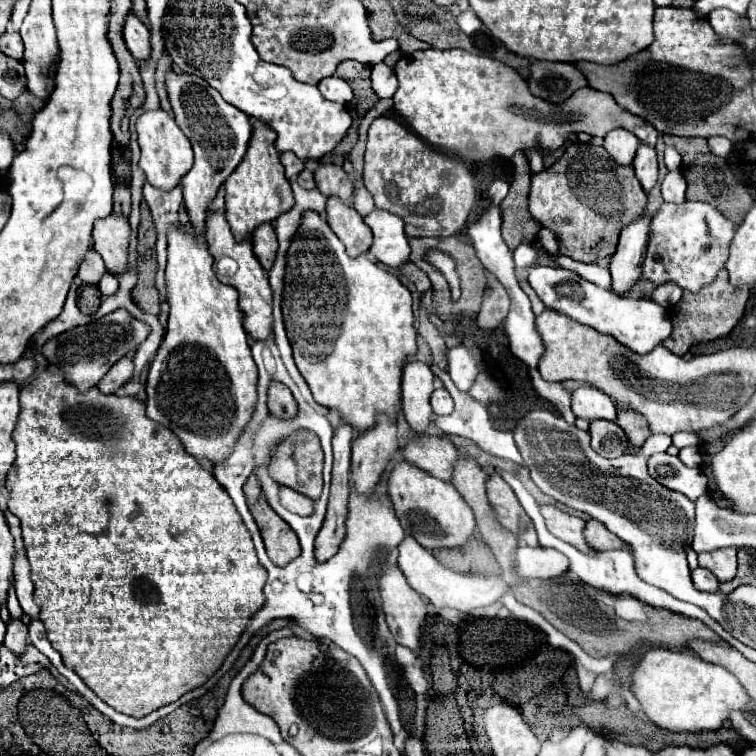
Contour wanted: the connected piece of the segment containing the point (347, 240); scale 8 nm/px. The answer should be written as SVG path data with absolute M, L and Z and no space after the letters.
M334 196L328 198L326 204L326 222L344 242L348 256L356 258L358 254L368 252L372 246L372 230L364 224L362 216L350 204L344 204Z

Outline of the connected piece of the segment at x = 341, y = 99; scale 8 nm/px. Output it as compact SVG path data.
M330 76L330 78L324 78L320 84L318 84L322 96L326 96L326 100L330 102L338 102L338 104L348 104L352 100L352 88L348 86L346 80L338 78L338 76Z

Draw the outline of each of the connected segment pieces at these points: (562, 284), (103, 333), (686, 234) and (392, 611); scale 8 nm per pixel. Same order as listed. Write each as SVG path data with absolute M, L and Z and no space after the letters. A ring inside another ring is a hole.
M534 264L528 268L528 282L548 308L566 314L580 324L592 326L602 334L616 338L622 346L630 348L636 354L652 352L672 334L672 322L666 308L644 298L630 298L630 296L618 298L610 294L610 290L586 282L584 278L566 268Z
M116 310L92 324L78 326L74 330L68 330L52 338L42 348L42 354L48 358L52 366L62 368L66 374L66 380L70 380L80 392L86 392L98 386L98 390L102 390L104 394L114 394L134 376L134 362L128 354L132 354L142 344L142 340L148 338L148 334L150 334L148 324L136 320L128 310Z
M664 202L650 224L646 258L642 262L642 278L650 280L654 286L674 282L682 290L698 292L716 278L720 268L724 268L734 230L736 226L710 204Z
M384 564L384 574L378 580L382 608L386 614L386 624L398 644L416 652L420 648L420 632L426 620L426 604L412 590L398 570L398 566Z

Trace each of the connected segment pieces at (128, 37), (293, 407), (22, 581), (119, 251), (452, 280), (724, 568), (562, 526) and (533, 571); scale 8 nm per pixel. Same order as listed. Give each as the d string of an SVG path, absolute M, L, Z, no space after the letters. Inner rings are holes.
M130 12L130 18L126 18L124 26L124 40L128 50L136 60L148 60L150 58L150 30Z
M280 382L270 384L268 408L270 408L270 414L276 418L294 418L298 412L298 404L296 404L292 392Z
M16 554L14 588L16 588L16 596L18 596L18 602L20 602L22 610L24 610L24 614L30 616L32 620L36 620L38 614L40 614L40 608L32 598L34 586L32 586L32 580L30 580L30 564L28 564L26 556L18 556L18 554Z
M114 216L98 220L94 224L94 250L104 258L106 268L120 276L128 270L128 242L130 242L130 224L124 216Z
M430 250L428 254L426 254L426 260L428 262L432 262L444 276L446 276L446 280L448 280L448 284L450 284L450 290L452 290L452 300L456 302L458 298L460 298L460 280L458 280L458 274L456 274L456 270L454 270L454 260L448 256L448 254L444 254L444 252L438 252L438 250Z
M722 548L714 552L698 554L702 568L710 570L720 582L732 580L736 576L736 548Z
M546 504L546 506L540 506L540 512L546 520L546 526L548 530L558 536L560 540L568 542L568 544L574 544L578 550L586 552L586 550L592 550L586 540L584 540L584 520L578 518L578 516L572 516L552 504Z
M518 546L516 572L520 578L556 578L568 572L570 560L554 548Z

